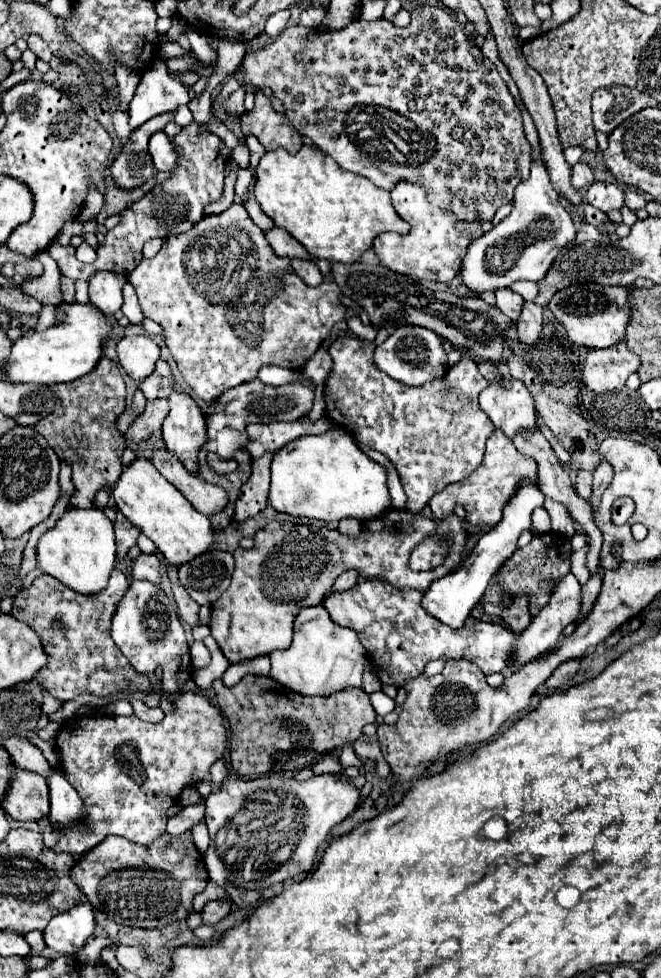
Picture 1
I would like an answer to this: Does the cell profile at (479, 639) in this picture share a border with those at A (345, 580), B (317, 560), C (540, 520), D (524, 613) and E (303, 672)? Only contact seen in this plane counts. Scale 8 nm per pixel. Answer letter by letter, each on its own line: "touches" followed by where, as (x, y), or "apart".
A: touches (345, 590)
B: touches (394, 586)
C: apart
D: touches (502, 625)
E: touches (349, 628)

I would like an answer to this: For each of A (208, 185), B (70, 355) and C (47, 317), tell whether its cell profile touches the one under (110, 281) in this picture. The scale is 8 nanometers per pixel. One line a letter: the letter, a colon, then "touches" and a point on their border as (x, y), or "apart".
A: touches (107, 270)
B: touches (98, 309)
C: apart

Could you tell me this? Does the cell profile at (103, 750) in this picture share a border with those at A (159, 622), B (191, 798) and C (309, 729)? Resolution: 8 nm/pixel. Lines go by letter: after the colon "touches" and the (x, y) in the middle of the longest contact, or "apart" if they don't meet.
A: touches (177, 693)
B: touches (182, 790)
C: touches (225, 721)

